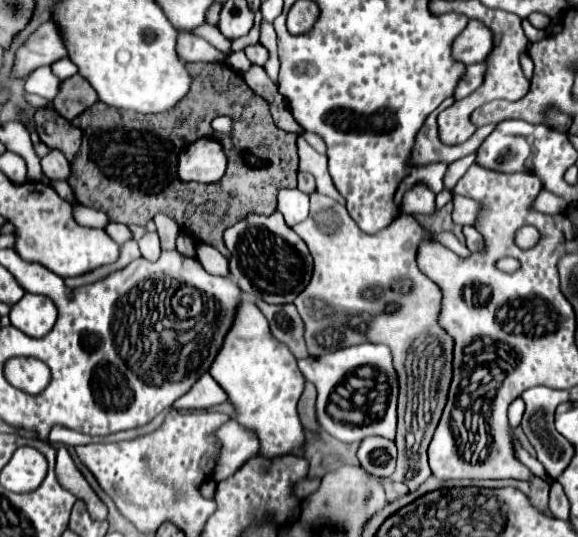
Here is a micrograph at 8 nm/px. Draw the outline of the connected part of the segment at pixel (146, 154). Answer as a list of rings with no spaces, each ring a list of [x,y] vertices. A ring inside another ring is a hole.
[[[187,63],[189,75],[193,77],[191,89],[177,105],[177,109],[171,109],[169,113],[157,113],[157,115],[141,115],[133,111],[121,111],[107,107],[105,103],[97,101],[89,107],[89,111],[75,117],[71,123],[77,125],[83,131],[83,143],[77,153],[77,157],[71,161],[71,175],[69,175],[69,187],[75,193],[75,199],[87,207],[99,209],[107,213],[111,221],[119,221],[125,225],[145,225],[151,221],[157,213],[165,213],[173,217],[183,231],[191,233],[195,243],[207,243],[219,249],[225,255],[223,245],[223,231],[231,227],[233,223],[241,221],[247,213],[263,213],[271,215],[277,209],[277,191],[283,187],[297,187],[297,135],[277,129],[277,125],[271,119],[269,105],[263,97],[253,93],[241,75],[233,73],[225,63]],[[217,115],[227,115],[233,119],[233,131],[229,135],[217,137],[219,143],[225,147],[225,155],[229,159],[225,177],[211,185],[201,183],[183,183],[177,179],[177,153],[183,151],[191,141],[197,141],[201,137],[215,137],[215,131],[211,129],[211,121]],[[177,117],[183,117],[183,125],[177,125]],[[249,155],[255,155],[261,163],[249,163]]]

